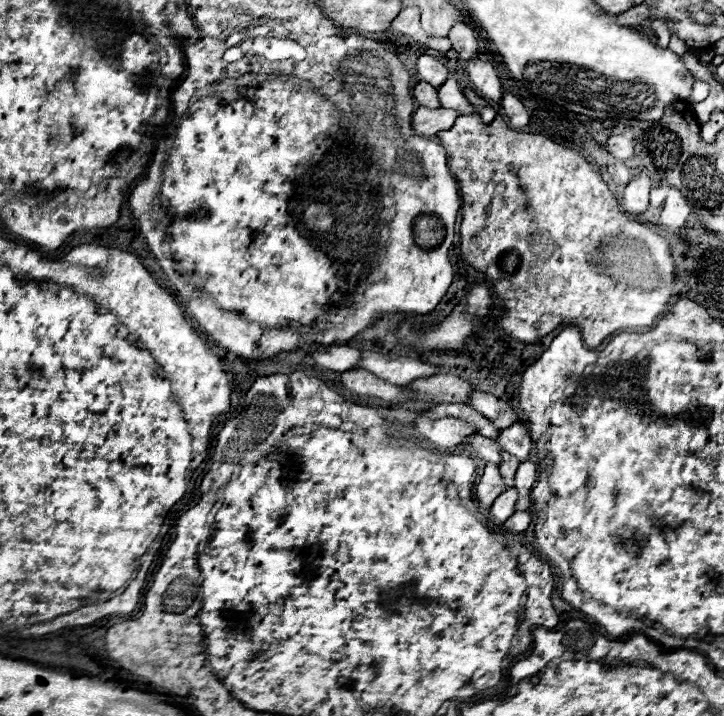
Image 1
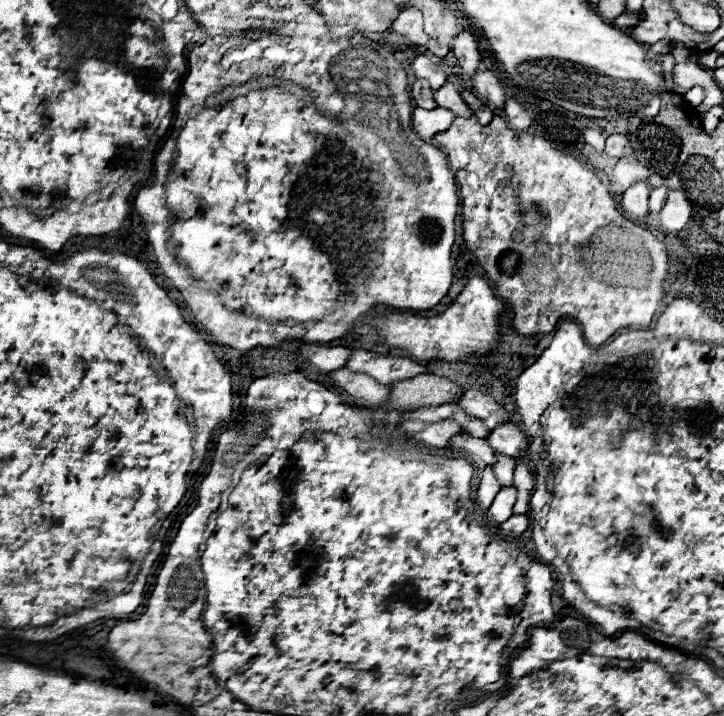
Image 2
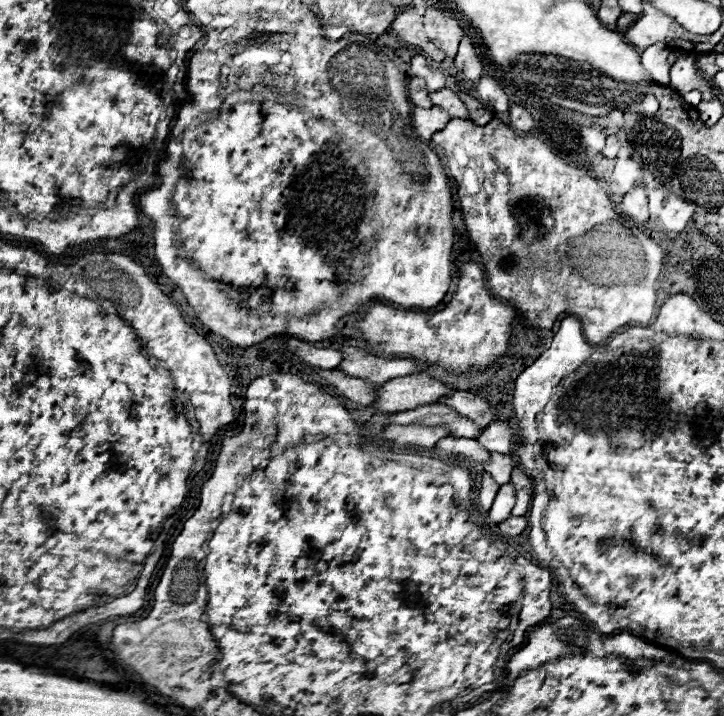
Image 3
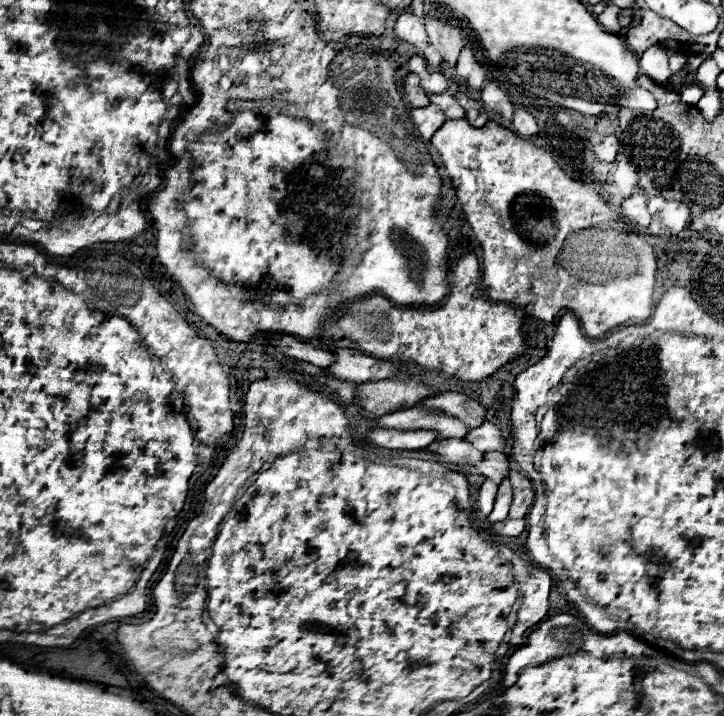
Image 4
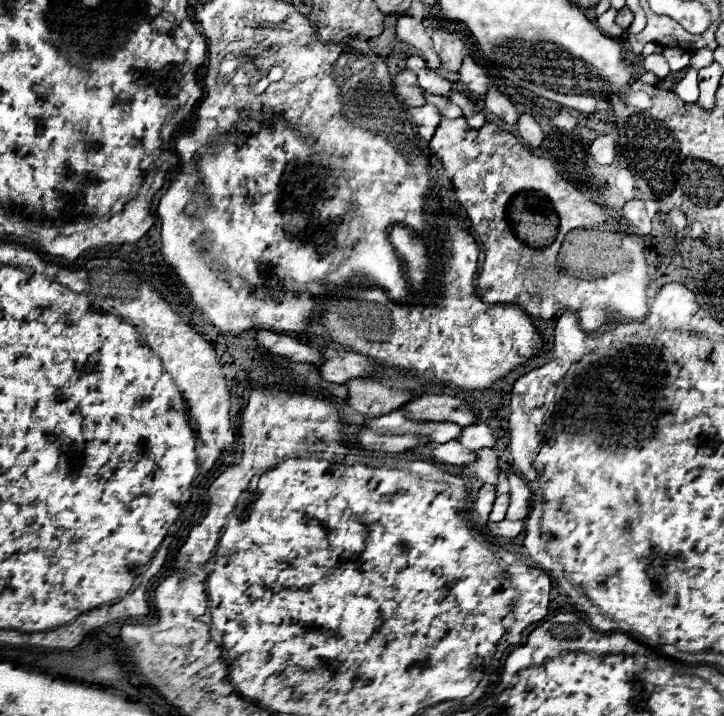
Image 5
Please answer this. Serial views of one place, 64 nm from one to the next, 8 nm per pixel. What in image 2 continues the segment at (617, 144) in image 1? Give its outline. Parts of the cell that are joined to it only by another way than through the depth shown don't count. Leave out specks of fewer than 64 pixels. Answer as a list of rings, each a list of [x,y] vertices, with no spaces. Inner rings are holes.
[[[612,134],[612,136],[606,138],[606,148],[604,148],[604,152],[606,152],[608,156],[612,156],[612,158],[622,158],[626,144],[628,144],[626,136],[622,136],[622,134]]]

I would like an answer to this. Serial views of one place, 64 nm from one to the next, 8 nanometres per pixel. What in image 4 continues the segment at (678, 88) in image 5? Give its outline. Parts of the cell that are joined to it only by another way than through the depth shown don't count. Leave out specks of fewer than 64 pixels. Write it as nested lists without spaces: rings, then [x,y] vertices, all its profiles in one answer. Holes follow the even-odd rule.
[[[692,80],[692,82],[688,82],[686,86],[682,86],[682,88],[678,90],[678,94],[682,96],[684,102],[688,102],[688,104],[698,104],[698,100],[700,100],[700,96],[702,96],[702,90],[700,90],[700,86]]]

